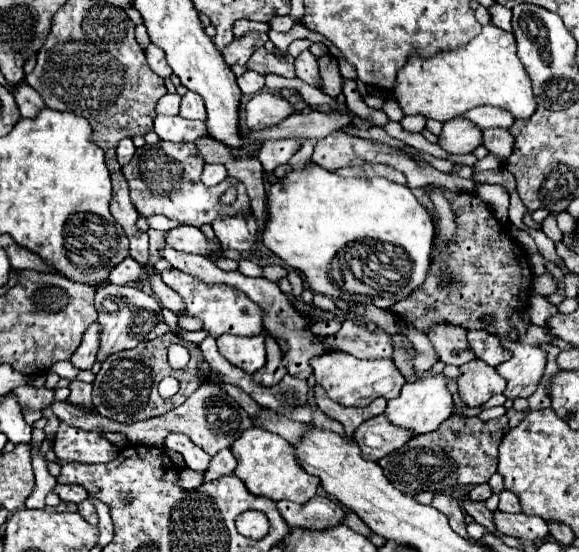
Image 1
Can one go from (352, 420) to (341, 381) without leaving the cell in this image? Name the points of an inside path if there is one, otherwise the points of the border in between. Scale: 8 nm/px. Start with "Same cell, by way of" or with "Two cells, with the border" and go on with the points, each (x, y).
Two cells, with the border (316, 383), (324, 388), (326, 394), (332, 400), (342, 404), (342, 406), (366, 407), (378, 398), (383, 398), (387, 401)

